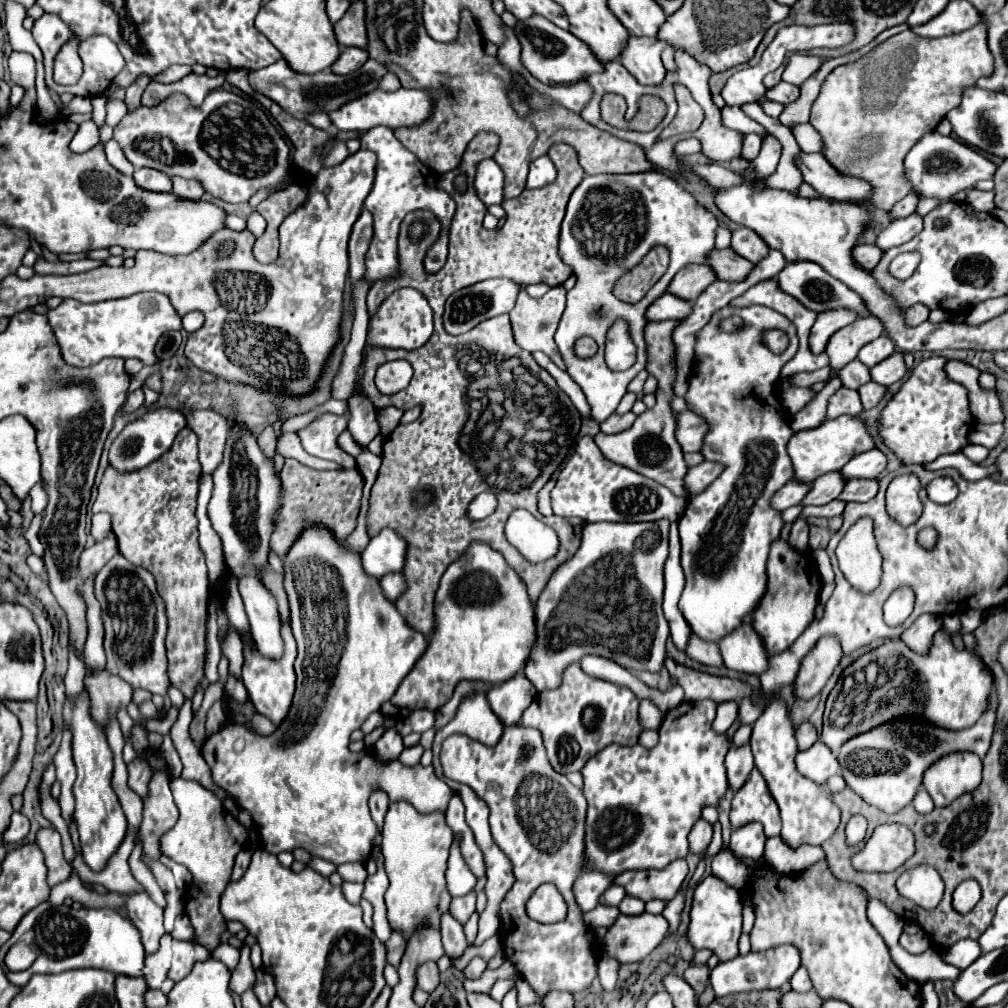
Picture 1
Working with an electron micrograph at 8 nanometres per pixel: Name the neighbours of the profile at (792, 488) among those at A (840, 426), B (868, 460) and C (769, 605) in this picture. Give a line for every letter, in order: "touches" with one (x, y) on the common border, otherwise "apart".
A: touches (800, 481)
B: apart
C: apart

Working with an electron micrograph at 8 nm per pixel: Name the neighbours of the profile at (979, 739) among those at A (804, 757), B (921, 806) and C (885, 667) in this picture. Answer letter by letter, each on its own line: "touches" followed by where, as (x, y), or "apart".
A: touches (838, 762)
B: touches (915, 794)
C: touches (951, 728)

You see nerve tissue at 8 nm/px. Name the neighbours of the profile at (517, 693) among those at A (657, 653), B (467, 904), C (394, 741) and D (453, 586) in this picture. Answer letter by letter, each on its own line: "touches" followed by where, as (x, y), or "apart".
A: touches (527, 679)
B: apart
C: apart
D: touches (507, 680)

